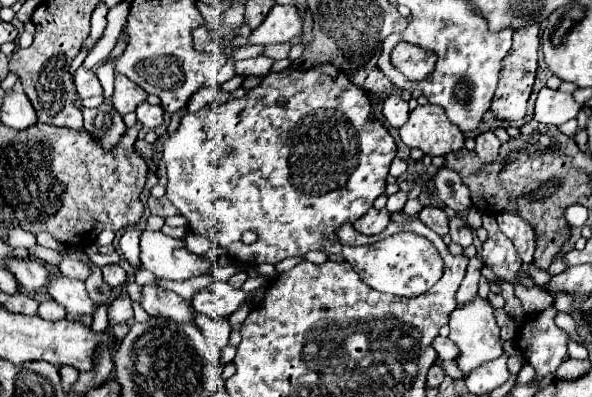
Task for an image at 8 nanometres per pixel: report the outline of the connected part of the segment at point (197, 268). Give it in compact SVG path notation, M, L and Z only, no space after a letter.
M144 232L140 238L142 266L156 278L166 280L188 280L192 276L208 274L212 264L202 256L194 256L186 250L184 240L166 236L164 232Z

